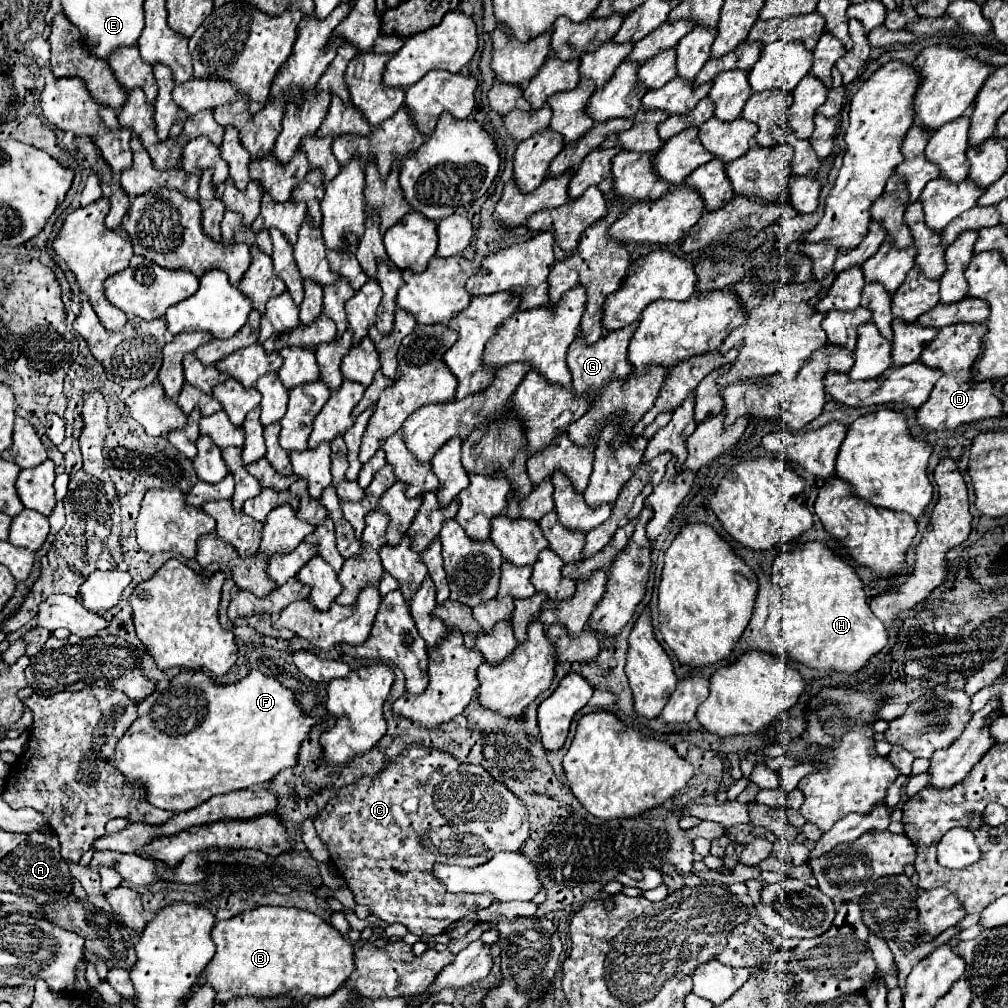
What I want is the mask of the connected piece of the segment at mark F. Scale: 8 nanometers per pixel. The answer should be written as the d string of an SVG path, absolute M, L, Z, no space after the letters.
M256 669L232 685L218 685L200 671L184 671L166 687L158 687L156 693L150 693L136 709L138 717L118 741L118 751L110 763L118 767L130 785L144 787L150 805L172 813L190 811L220 793L248 789L270 781L276 773L296 763L300 741L304 741L310 727L318 723L302 713L290 689Z

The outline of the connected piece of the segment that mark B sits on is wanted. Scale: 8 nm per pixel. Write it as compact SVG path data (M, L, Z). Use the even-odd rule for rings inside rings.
M256 907L252 911L244 911L228 921L218 921L210 933L212 941L216 943L216 955L204 969L198 983L190 989L186 999L194 995L202 985L212 985L212 989L218 993L218 997L234 999L234 997L280 997L280 995L292 995L294 999L300 997L326 997L334 993L346 977L354 969L354 949L352 945L326 921L320 917L294 909L294 907Z

